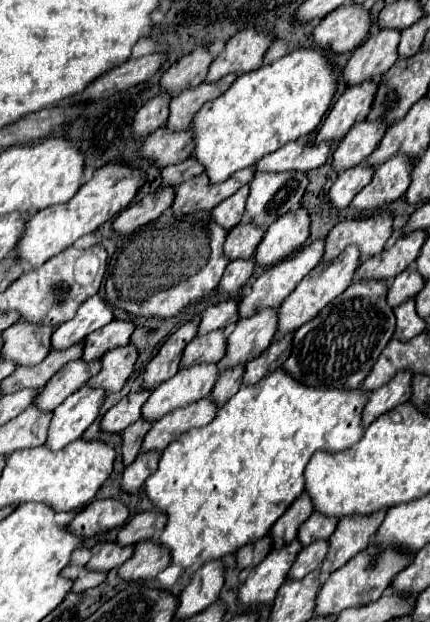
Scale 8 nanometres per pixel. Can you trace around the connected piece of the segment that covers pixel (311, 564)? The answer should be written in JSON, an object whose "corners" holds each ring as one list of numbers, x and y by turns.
{"corners":[[317,540,317,542,313,542,313,544,309,544,307,548,303,548,303,550,297,554,295,562,291,564,287,578,299,580,299,578,307,576,309,572,313,572,315,568,319,568,319,564,323,562,323,558,325,558,325,554,327,554,327,546,329,546,329,544,327,544,325,540]]}

